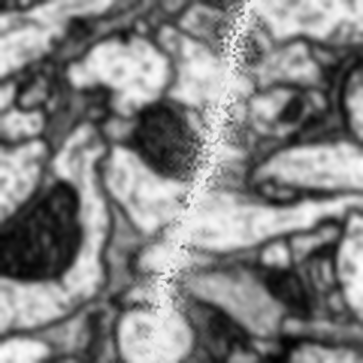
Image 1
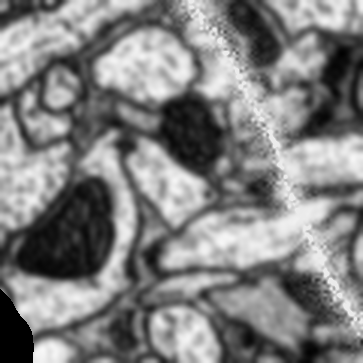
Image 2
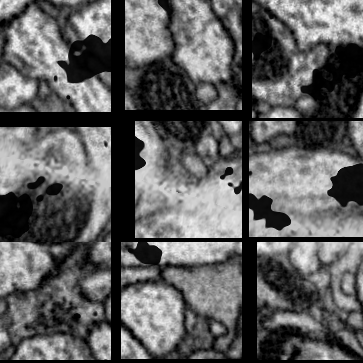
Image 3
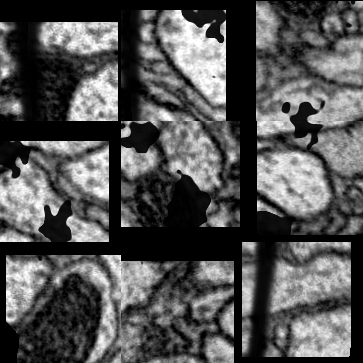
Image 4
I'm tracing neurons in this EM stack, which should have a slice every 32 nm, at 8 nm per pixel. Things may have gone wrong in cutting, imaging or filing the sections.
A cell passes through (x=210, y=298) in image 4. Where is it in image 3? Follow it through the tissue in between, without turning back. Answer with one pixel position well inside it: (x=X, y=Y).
(x=96, y=287)

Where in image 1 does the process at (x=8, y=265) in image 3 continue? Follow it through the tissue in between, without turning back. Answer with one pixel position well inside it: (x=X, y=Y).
(x=35, y=270)

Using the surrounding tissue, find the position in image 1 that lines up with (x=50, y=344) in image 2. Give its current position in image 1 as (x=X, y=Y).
(x=14, y=344)

